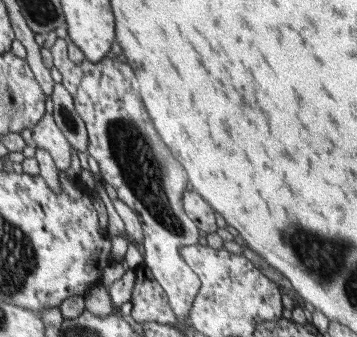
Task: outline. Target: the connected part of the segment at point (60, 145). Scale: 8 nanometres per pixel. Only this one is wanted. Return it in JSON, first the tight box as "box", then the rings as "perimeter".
{"box":[31,114,72,172],"perimeter":[[[53,114],[45,115],[40,122],[31,128],[33,132],[32,141],[37,144],[37,149],[46,149],[56,163],[59,171],[65,172],[71,165],[72,144],[68,138],[57,127]]]}

